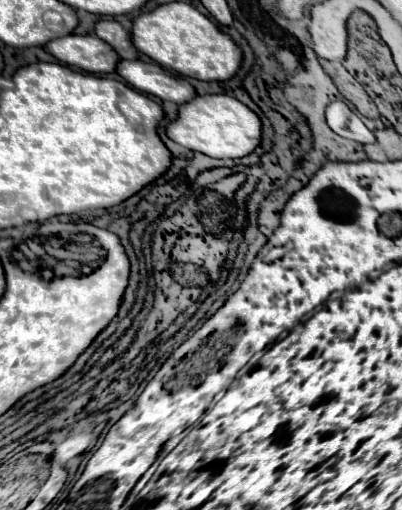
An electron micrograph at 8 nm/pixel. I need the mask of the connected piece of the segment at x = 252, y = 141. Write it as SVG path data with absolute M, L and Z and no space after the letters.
M226 93L196 95L192 101L178 107L176 121L166 125L166 133L178 145L218 159L238 159L256 149L262 135L260 119L246 105Z

